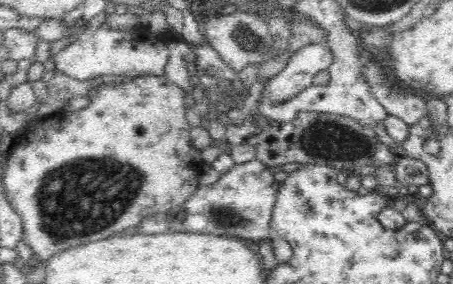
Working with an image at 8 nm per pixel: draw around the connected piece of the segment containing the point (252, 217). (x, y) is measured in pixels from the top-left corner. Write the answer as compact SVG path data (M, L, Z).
M256 158L234 165L216 182L198 186L182 205L169 209L166 214L145 217L138 224L138 234L192 232L240 238L246 243L270 241L276 236L270 222L279 188L270 168Z

